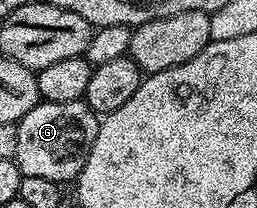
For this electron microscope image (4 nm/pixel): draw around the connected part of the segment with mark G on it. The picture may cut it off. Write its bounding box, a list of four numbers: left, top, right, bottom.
[16,100,99,185]

